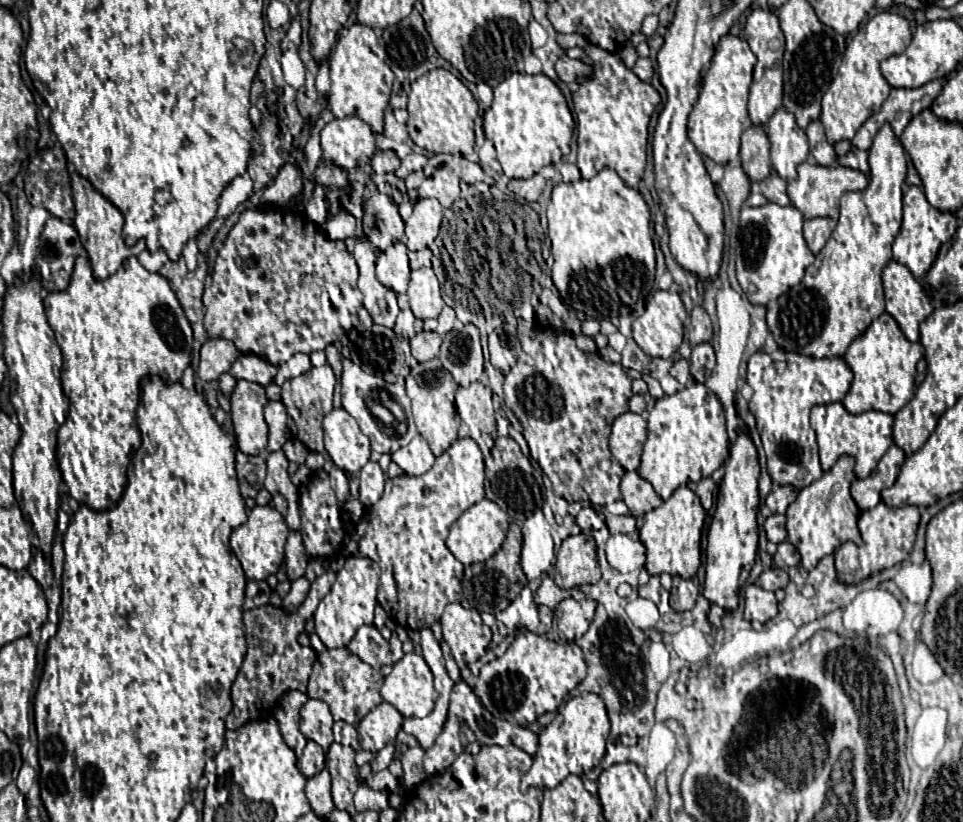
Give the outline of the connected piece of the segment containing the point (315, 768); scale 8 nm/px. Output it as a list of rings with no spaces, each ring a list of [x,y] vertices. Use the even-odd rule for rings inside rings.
[[[310,740],[306,744],[302,756],[300,756],[300,770],[302,770],[302,774],[306,778],[312,778],[314,774],[318,774],[324,768],[324,764],[326,764],[326,754],[324,754],[322,746]]]

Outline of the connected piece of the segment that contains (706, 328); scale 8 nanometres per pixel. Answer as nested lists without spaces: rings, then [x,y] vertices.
[[[700,306],[692,310],[692,330],[694,332],[688,334],[688,340],[692,346],[712,340],[712,322],[710,322],[706,310]]]

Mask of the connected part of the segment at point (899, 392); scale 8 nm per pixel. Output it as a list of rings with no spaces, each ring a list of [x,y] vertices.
[[[882,314],[870,324],[870,328],[852,342],[844,360],[852,370],[852,386],[844,398],[844,408],[850,414],[862,414],[868,410],[878,410],[886,414],[896,414],[914,396],[916,364],[924,356],[924,348],[918,342],[908,342],[890,314]]]

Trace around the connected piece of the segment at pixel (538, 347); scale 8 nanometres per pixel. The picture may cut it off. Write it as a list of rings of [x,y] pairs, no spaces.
[[[520,322],[518,340],[522,344],[522,354],[518,364],[506,374],[504,380],[504,402],[516,414],[524,428],[524,438],[530,446],[530,456],[540,464],[544,474],[552,480],[554,492],[568,502],[588,498],[592,506],[604,506],[608,500],[620,500],[620,478],[624,474],[622,466],[614,462],[608,448],[608,436],[612,422],[628,412],[628,400],[632,396],[632,378],[626,374],[622,364],[612,364],[600,358],[600,354],[586,354],[576,348],[574,336],[542,326],[538,322]]]

